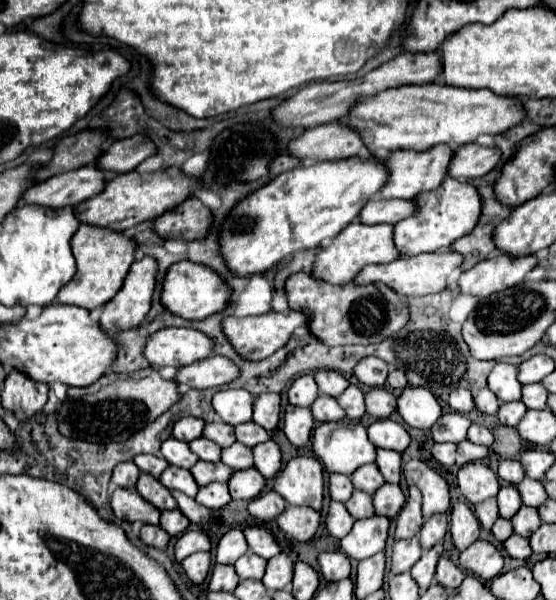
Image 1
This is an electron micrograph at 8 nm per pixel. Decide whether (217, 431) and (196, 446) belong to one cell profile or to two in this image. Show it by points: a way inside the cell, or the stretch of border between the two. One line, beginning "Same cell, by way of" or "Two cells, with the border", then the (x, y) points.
Two cells, with the border (202, 436), (204, 438), (210, 439), (212, 442), (217, 443), (219, 447), (222, 447), (222, 449)

